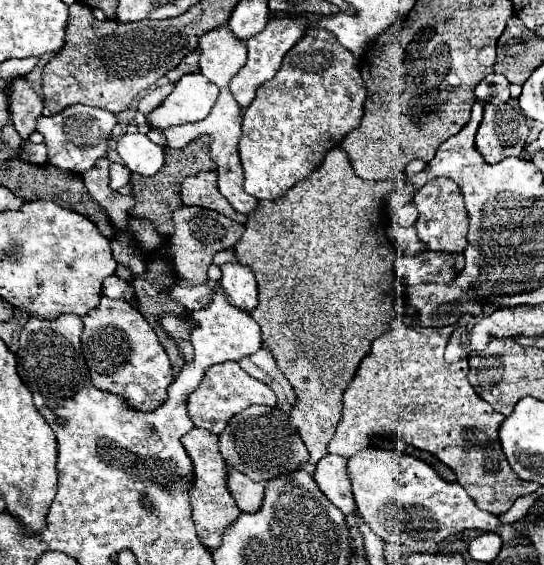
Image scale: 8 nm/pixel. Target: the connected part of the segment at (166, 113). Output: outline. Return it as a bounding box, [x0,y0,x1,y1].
[147,74,219,128]

